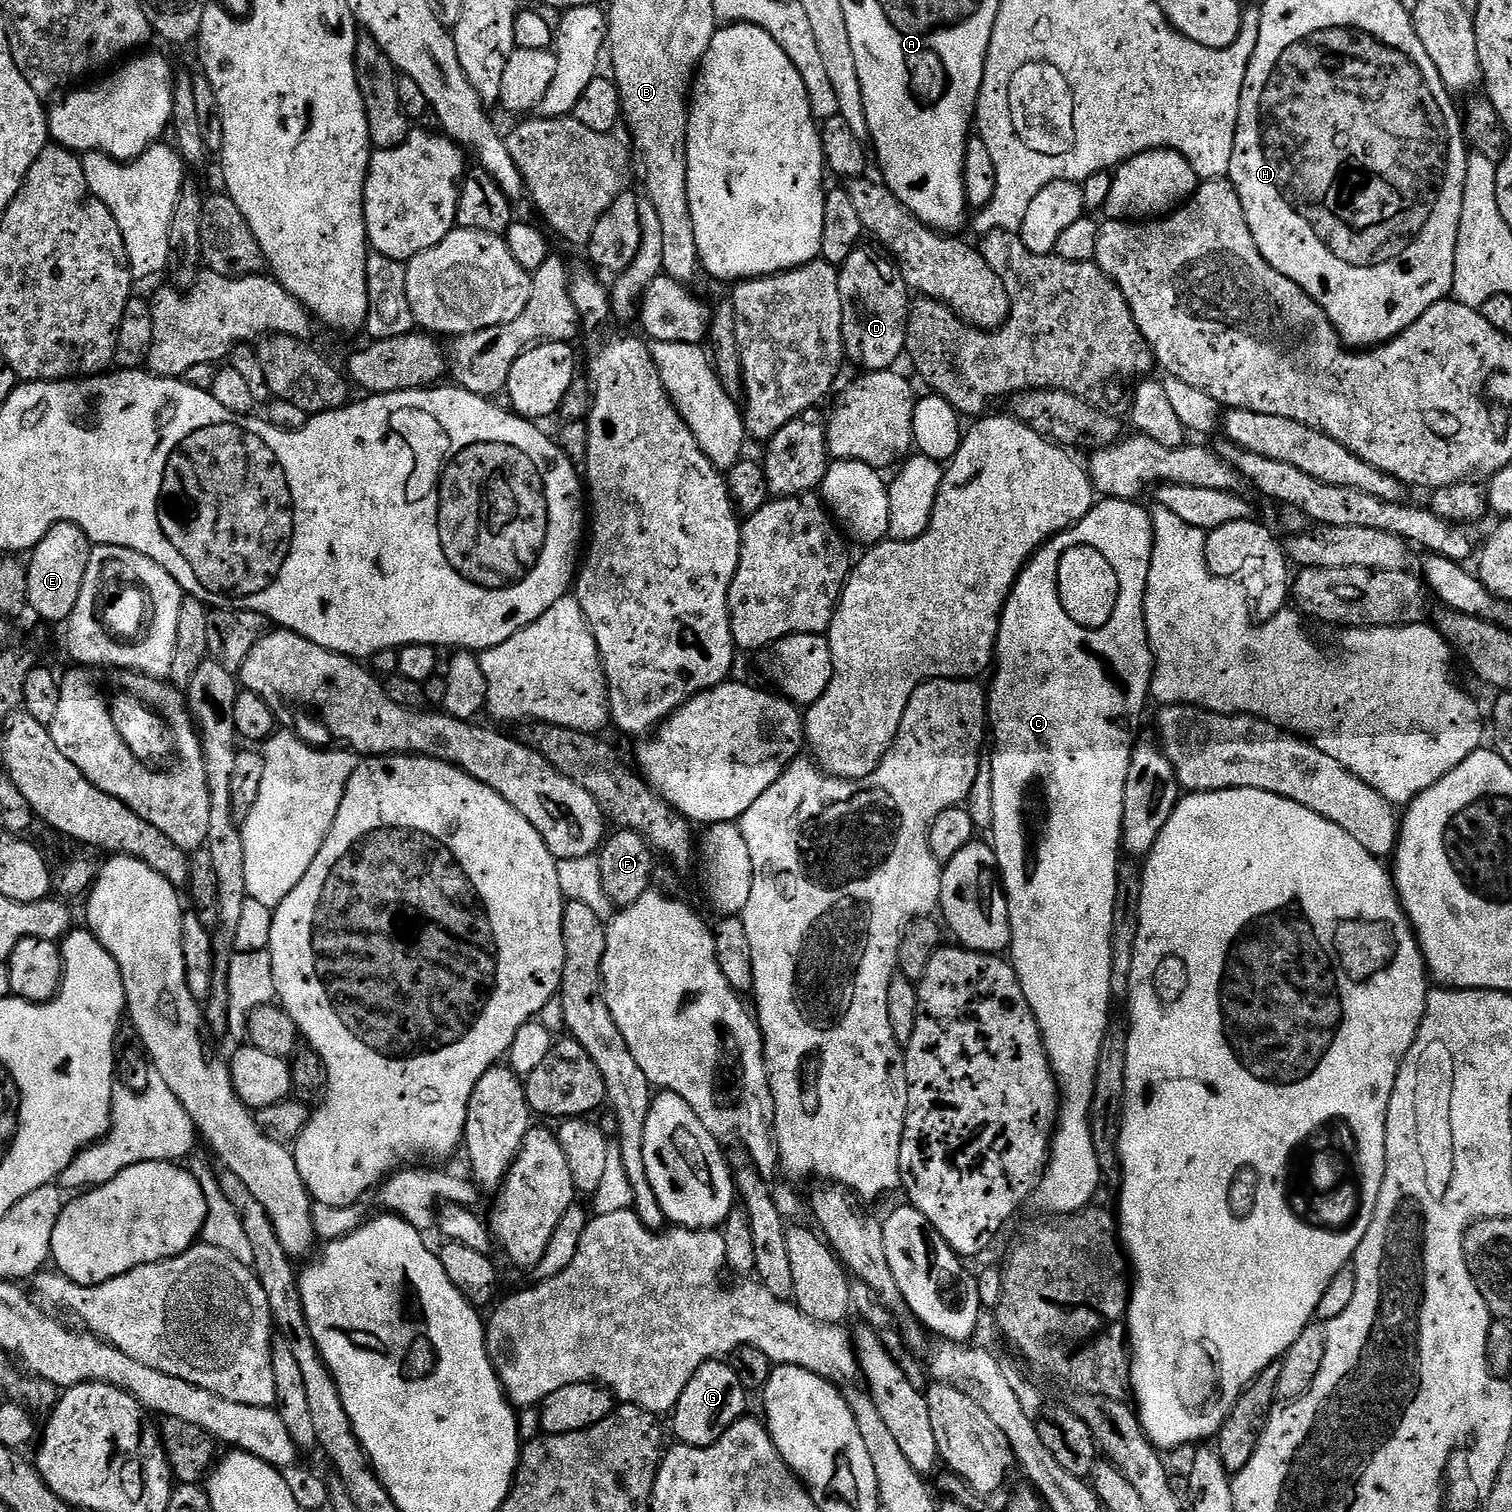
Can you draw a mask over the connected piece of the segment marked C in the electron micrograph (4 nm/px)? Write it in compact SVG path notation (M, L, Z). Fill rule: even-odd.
M1111 498L1101 499L1092 505L1090 514L1086 514L1086 518L1082 518L1072 528L1067 528L1065 532L1059 532L1053 536L1051 540L1047 540L1041 548L1039 548L1032 559L1024 565L1020 576L1016 579L1016 585L1012 587L1012 592L1008 595L1008 601L1004 607L1004 613L1000 616L1000 629L998 630L998 638L996 639L996 655L994 657L994 671L992 676L992 689L989 687L986 692L988 701L987 723L990 725L990 736L996 741L991 741L990 759L992 762L992 773L994 774L994 806L990 823L992 823L992 837L990 843L995 848L997 856L997 866L999 875L1002 877L1002 887L1004 895L1008 897L1008 917L1010 918L1010 926L1012 927L1012 943L1010 945L1010 963L1016 972L1018 982L1022 986L1022 994L1026 994L1026 1002L1030 1002L1030 1010L1034 1014L1034 1018L1040 1027L1040 1033L1044 1036L1044 1049L1048 1051L1048 1061L1052 1067L1052 1073L1056 1075L1058 1085L1058 1095L1060 1098L1060 1111L1058 1113L1058 1123L1056 1131L1052 1137L1052 1147L1048 1154L1048 1163L1045 1164L1039 1184L1036 1185L1034 1200L1044 1207L1043 1211L1048 1214L1059 1214L1061 1212L1077 1212L1082 1208L1087 1208L1093 1203L1092 1200L1096 1196L1096 1191L1102 1185L1102 1177L1100 1175L1100 1167L1098 1166L1098 1154L1094 1154L1094 1142L1092 1141L1092 1099L1094 1098L1094 1074L1098 1070L1098 1050L1102 1050L1102 1038L1108 1033L1110 1017L1108 1011L1114 1005L1114 997L1112 994L1112 975L1110 974L1110 962L1112 961L1112 927L1114 926L1114 898L1116 897L1116 887L1118 886L1118 878L1120 877L1120 865L1122 863L1122 794L1126 790L1126 774L1130 770L1130 758L1134 747L1134 739L1132 740L1132 731L1136 728L1136 719L1140 716L1140 711L1144 708L1144 703L1149 703L1150 689L1152 687L1152 669L1154 661L1152 659L1152 646L1148 643L1148 631L1146 630L1146 622L1144 621L1144 599L1146 598L1146 586L1148 585L1148 575L1150 574L1150 558L1154 550L1154 530L1152 529L1152 518L1149 509L1143 508L1140 502L1130 500L1113 500Z

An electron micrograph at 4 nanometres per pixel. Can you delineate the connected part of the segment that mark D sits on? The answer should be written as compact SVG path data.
M861 246L854 250L854 254L850 254L850 258L846 258L846 262L839 265L838 271L840 277L838 278L838 290L842 294L842 338L844 339L844 355L849 361L853 360L858 367L864 368L865 373L870 372L887 372L889 370L895 369L896 359L901 355L902 357L906 352L906 334L908 333L908 314L910 311L910 289L908 284L902 278L899 268L896 267L891 256L888 255L887 251L881 250L879 247L871 246L872 248L867 248L867 246Z

